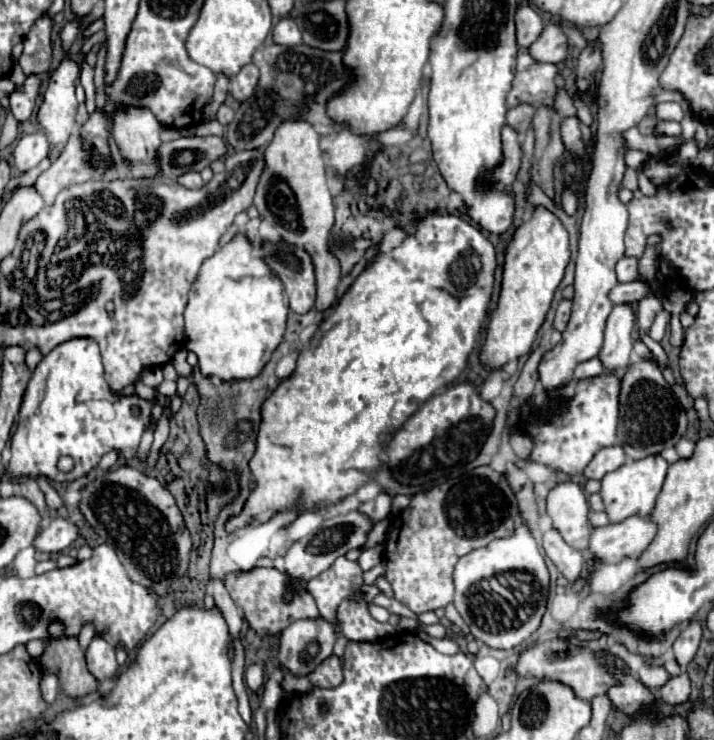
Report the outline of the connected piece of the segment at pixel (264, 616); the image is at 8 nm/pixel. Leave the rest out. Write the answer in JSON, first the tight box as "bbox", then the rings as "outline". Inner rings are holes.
{"bbox":[225,568,321,636],"outline":[[[255,568],[253,572],[245,572],[245,576],[227,576],[225,588],[229,596],[235,600],[235,604],[243,610],[243,618],[249,622],[249,626],[257,632],[257,636],[275,636],[281,634],[291,622],[295,620],[317,620],[321,614],[317,610],[315,598],[309,590],[299,590],[287,598],[291,592],[293,580],[287,572],[277,568]]]}

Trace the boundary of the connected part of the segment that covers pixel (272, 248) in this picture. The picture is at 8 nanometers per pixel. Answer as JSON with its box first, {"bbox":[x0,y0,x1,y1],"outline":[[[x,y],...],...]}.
{"bbox":[261,240,315,314],"outline":[[[263,240],[261,258],[281,280],[289,308],[299,314],[309,312],[315,304],[315,276],[309,254],[291,244]]]}

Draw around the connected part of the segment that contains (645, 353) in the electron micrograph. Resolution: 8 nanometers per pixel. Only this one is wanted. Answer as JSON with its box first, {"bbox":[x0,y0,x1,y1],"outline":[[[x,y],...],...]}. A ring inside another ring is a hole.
{"bbox":[631,340,663,370],"outline":[[[637,340],[637,342],[635,342],[635,346],[633,346],[633,352],[631,352],[631,360],[641,360],[641,358],[653,360],[653,362],[659,366],[659,370],[663,370],[663,366],[661,366],[661,364],[659,364],[659,360],[655,358],[655,354],[653,354],[645,344],[641,344],[641,340]]]}

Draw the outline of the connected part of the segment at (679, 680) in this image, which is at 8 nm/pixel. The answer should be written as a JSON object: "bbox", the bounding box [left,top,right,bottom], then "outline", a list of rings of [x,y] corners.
{"bbox":[659,672,691,704],"outline":[[[681,672],[679,676],[671,676],[667,680],[667,684],[659,692],[661,692],[661,698],[667,704],[681,704],[681,702],[685,702],[689,698],[689,694],[691,694],[691,684],[689,684],[687,672]]]}

